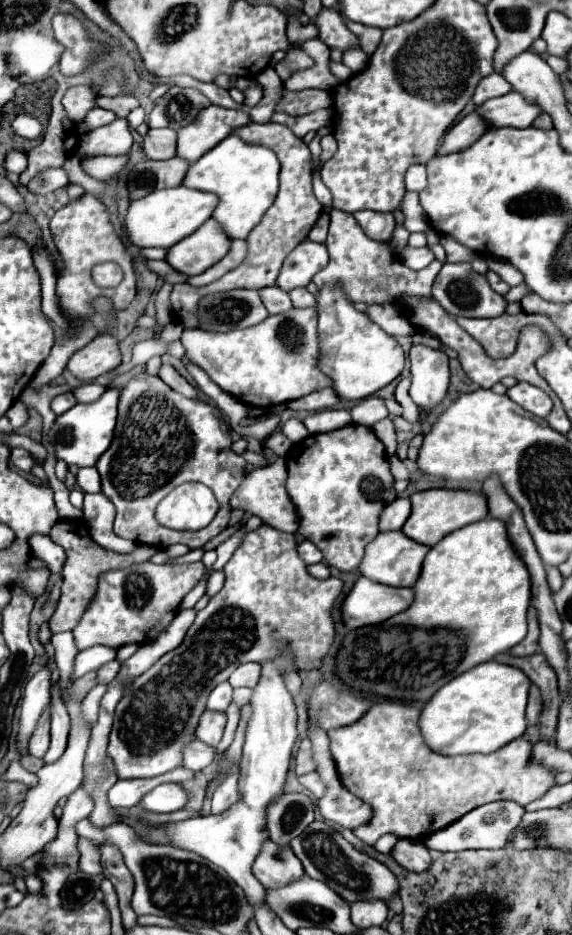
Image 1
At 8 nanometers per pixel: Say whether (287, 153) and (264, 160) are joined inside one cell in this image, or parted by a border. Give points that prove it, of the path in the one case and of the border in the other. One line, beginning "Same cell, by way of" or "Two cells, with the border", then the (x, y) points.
Two cells, with the border (232, 133), (242, 138), (243, 142), (270, 148), (275, 152), (280, 162), (280, 174), (278, 177), (280, 184), (277, 197), (247, 238)

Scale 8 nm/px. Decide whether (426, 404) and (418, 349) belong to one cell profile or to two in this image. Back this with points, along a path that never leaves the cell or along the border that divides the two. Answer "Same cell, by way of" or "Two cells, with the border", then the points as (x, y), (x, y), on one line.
Same cell, by way of (415, 364)

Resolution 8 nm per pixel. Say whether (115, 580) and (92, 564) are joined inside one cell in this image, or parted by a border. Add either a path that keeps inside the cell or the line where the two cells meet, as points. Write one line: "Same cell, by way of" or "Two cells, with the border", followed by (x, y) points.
Two cells, with the border (72, 631), (94, 598), (98, 577), (102, 573), (107, 573), (114, 569), (127, 569), (131, 564), (150, 561)

